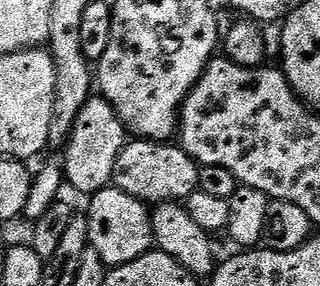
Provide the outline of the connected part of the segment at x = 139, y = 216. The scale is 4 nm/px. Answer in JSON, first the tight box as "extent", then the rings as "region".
{"extent":[86,187,153,267],"region":[[[115,187],[91,194],[89,201],[92,202],[86,210],[88,244],[94,251],[98,251],[98,259],[102,259],[105,267],[125,265],[153,248],[152,214],[143,201]]]}

